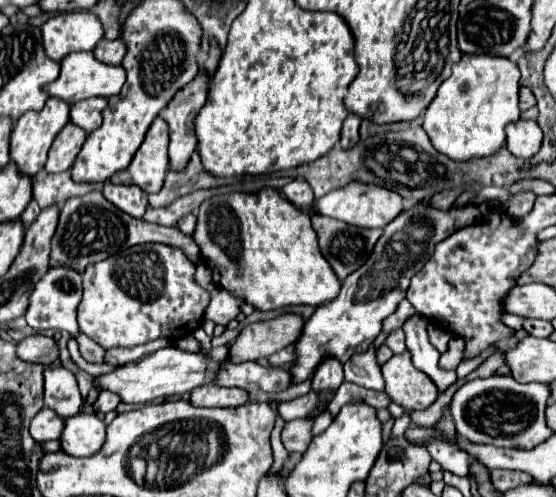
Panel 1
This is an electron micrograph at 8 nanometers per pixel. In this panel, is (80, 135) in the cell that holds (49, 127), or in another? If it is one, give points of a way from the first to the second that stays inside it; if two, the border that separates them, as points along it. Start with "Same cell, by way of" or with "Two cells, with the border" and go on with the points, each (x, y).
Two cells, with the border (43, 169), (48, 158), (48, 151), (51, 149), (57, 134), (70, 121)

